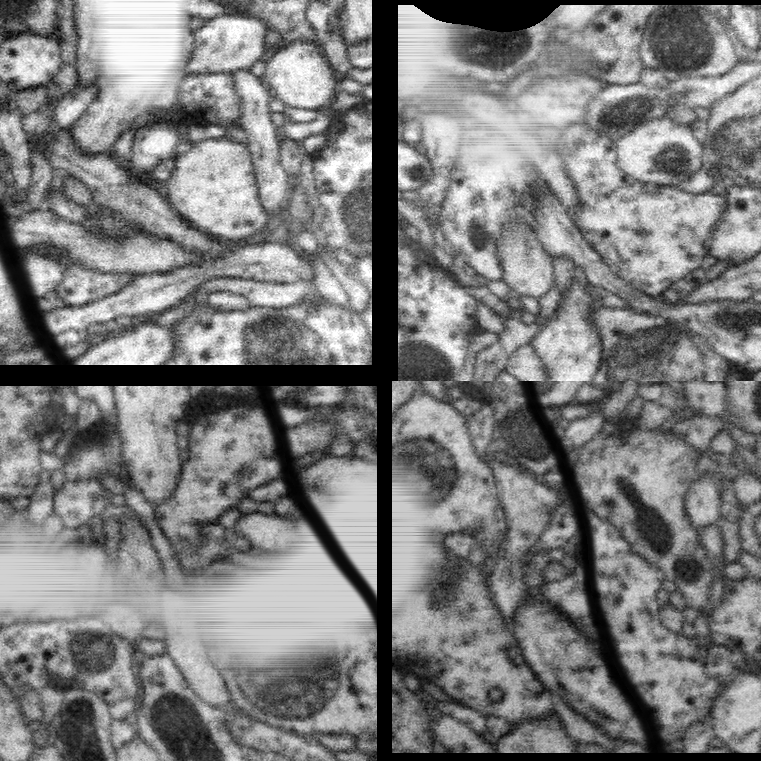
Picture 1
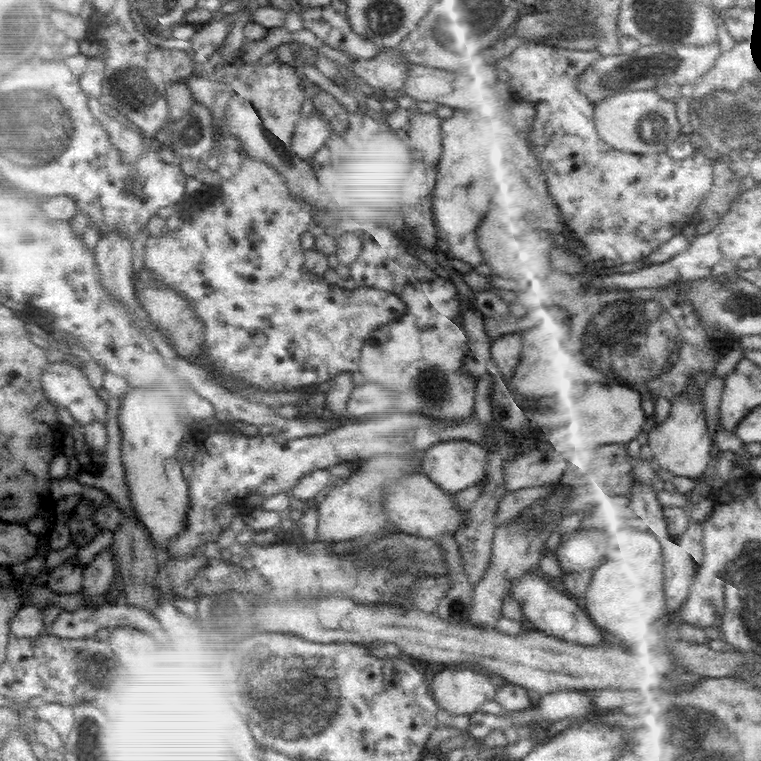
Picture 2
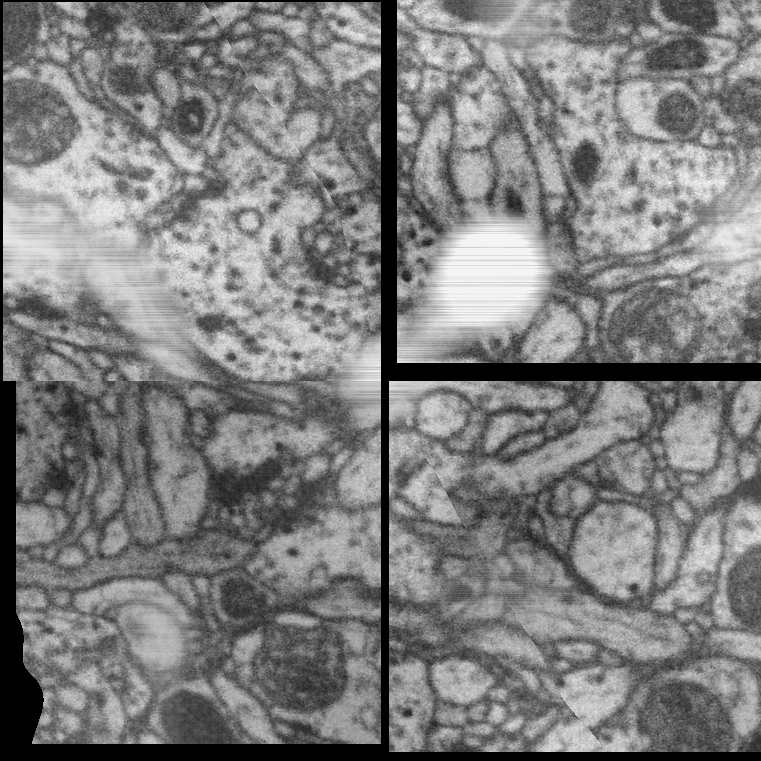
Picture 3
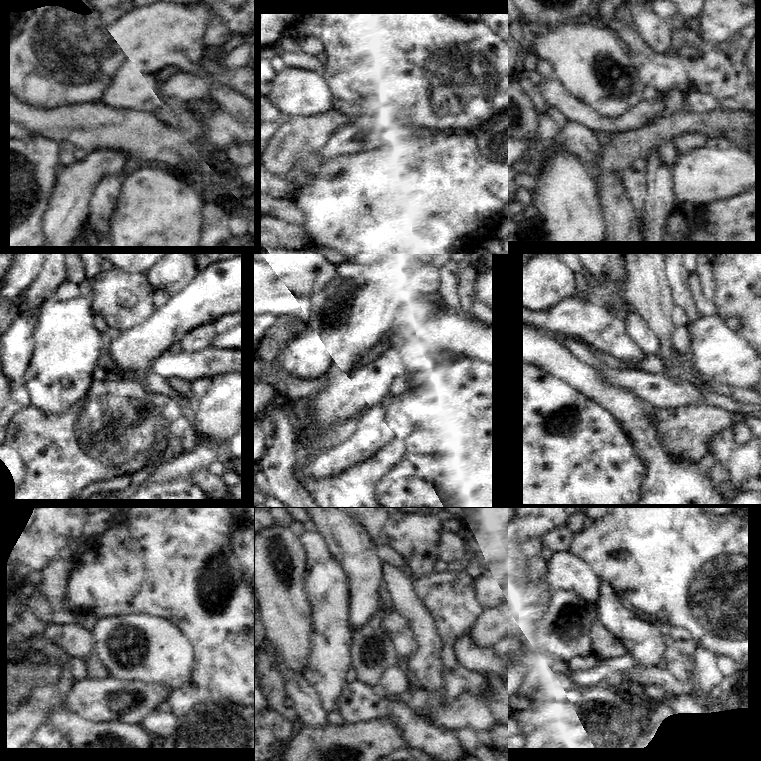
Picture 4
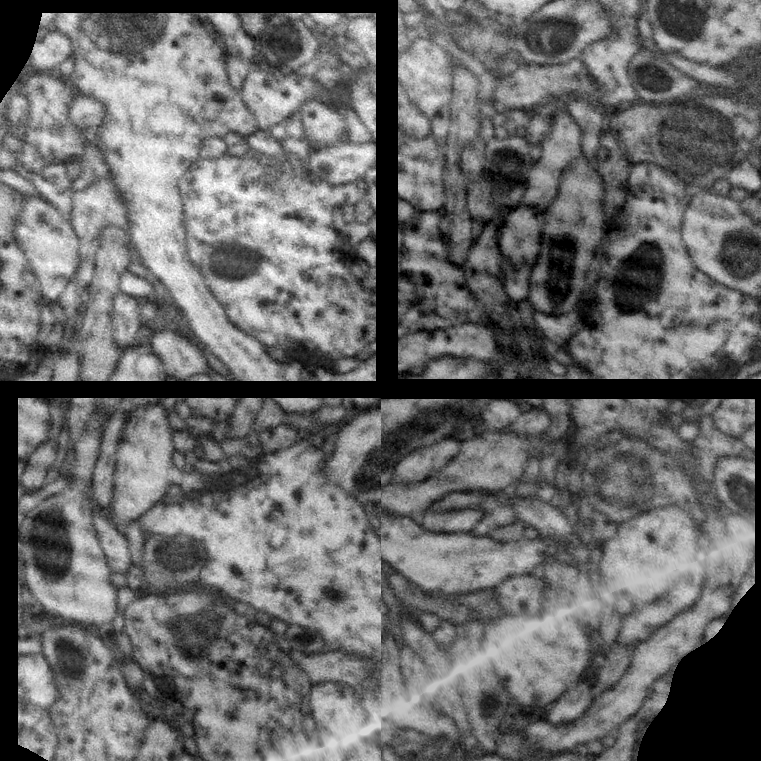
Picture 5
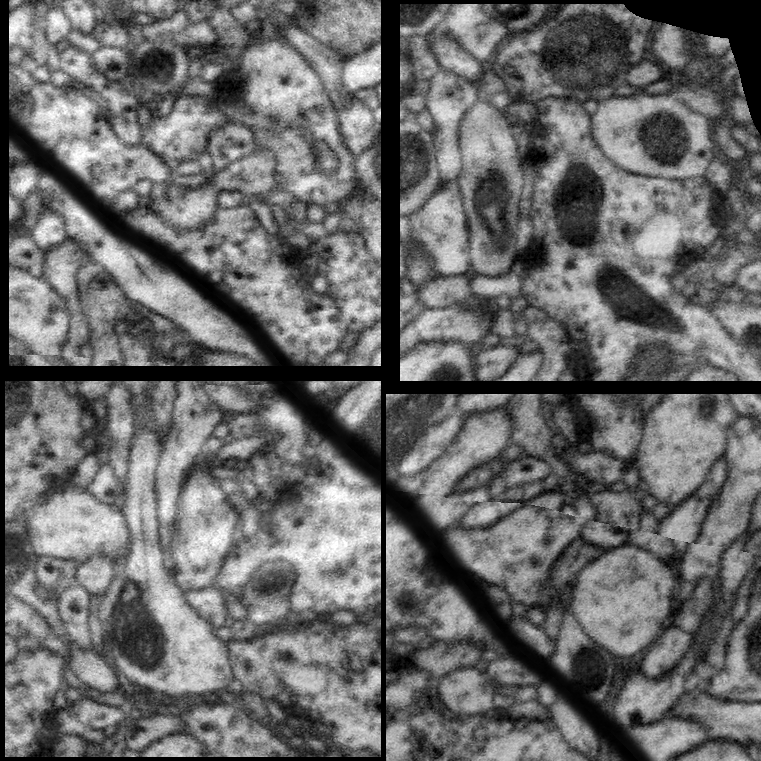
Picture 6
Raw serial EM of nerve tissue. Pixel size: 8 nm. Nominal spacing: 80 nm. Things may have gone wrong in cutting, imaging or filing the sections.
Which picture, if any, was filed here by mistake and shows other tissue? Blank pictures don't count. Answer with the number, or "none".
none

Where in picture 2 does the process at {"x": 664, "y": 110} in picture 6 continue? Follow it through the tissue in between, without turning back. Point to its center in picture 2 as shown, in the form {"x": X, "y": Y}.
{"x": 642, "y": 123}

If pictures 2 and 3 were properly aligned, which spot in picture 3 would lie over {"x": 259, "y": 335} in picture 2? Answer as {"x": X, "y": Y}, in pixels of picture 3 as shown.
{"x": 256, "y": 330}

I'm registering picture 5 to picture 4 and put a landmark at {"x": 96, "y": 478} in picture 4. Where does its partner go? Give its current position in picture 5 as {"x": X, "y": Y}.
{"x": 659, "y": 441}

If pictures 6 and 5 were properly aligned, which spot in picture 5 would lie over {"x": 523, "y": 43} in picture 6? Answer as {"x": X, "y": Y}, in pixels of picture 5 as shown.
{"x": 644, "y": 109}

